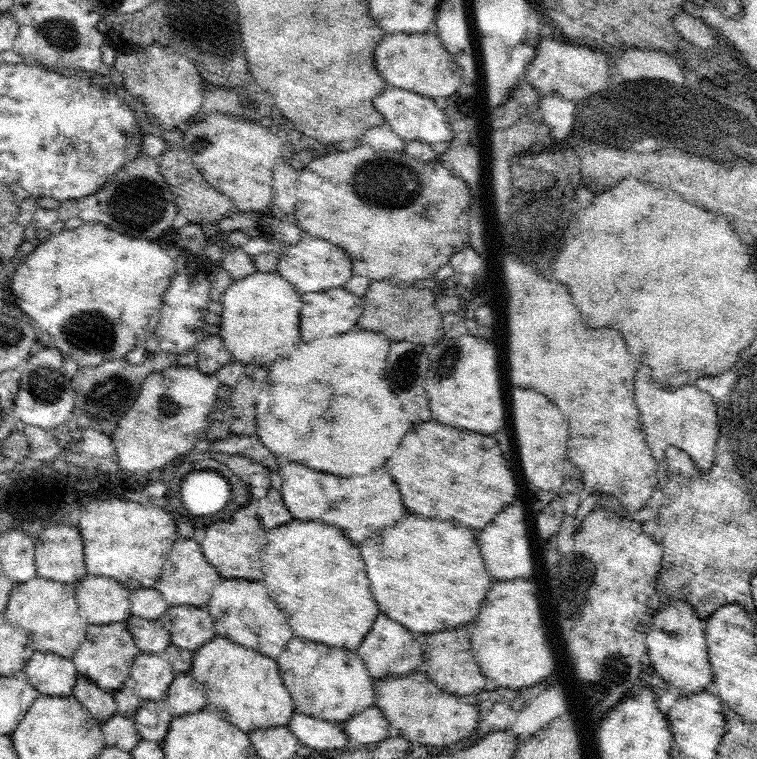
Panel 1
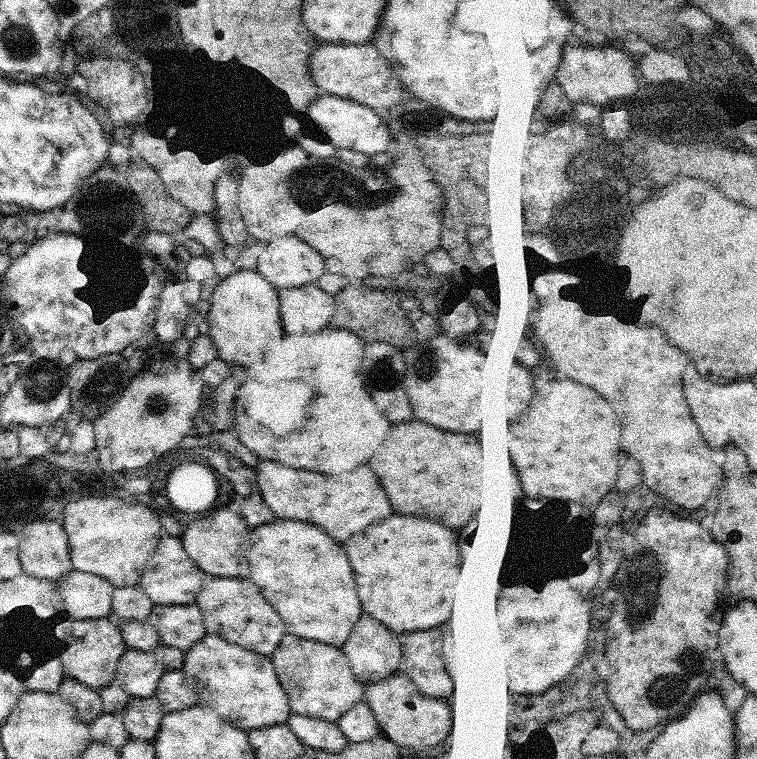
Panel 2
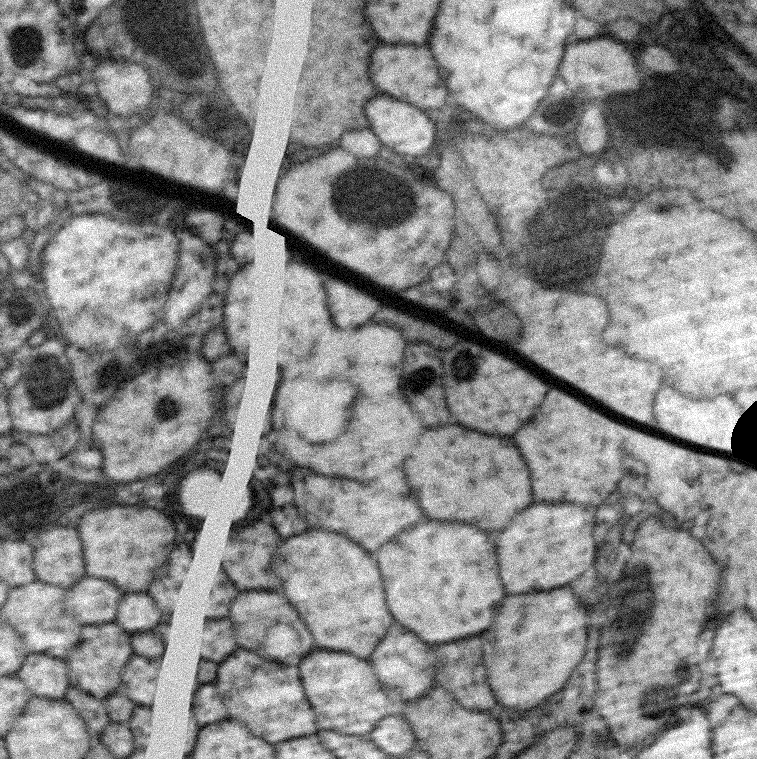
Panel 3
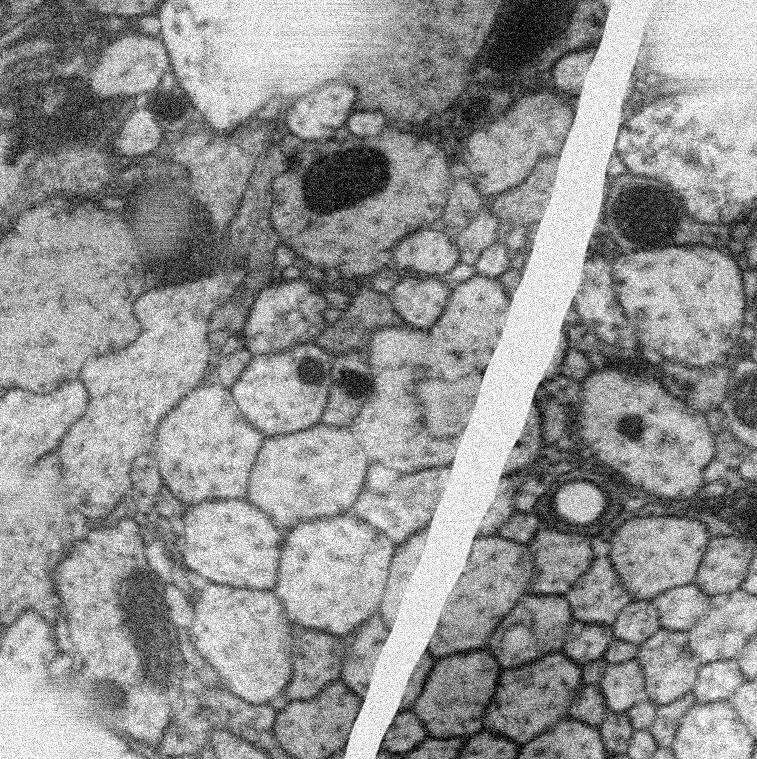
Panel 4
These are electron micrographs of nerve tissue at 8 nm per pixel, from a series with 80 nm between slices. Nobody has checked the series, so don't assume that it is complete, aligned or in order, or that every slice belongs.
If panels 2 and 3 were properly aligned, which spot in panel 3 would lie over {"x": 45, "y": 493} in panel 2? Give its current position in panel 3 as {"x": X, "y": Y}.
{"x": 58, "y": 500}

